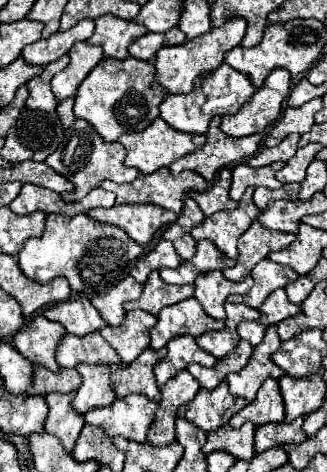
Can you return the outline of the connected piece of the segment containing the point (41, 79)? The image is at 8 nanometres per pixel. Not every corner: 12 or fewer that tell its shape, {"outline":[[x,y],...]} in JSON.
{"outline":[[64,55],[28,81],[28,109],[54,111],[58,99],[50,91],[54,73],[68,65]]}

